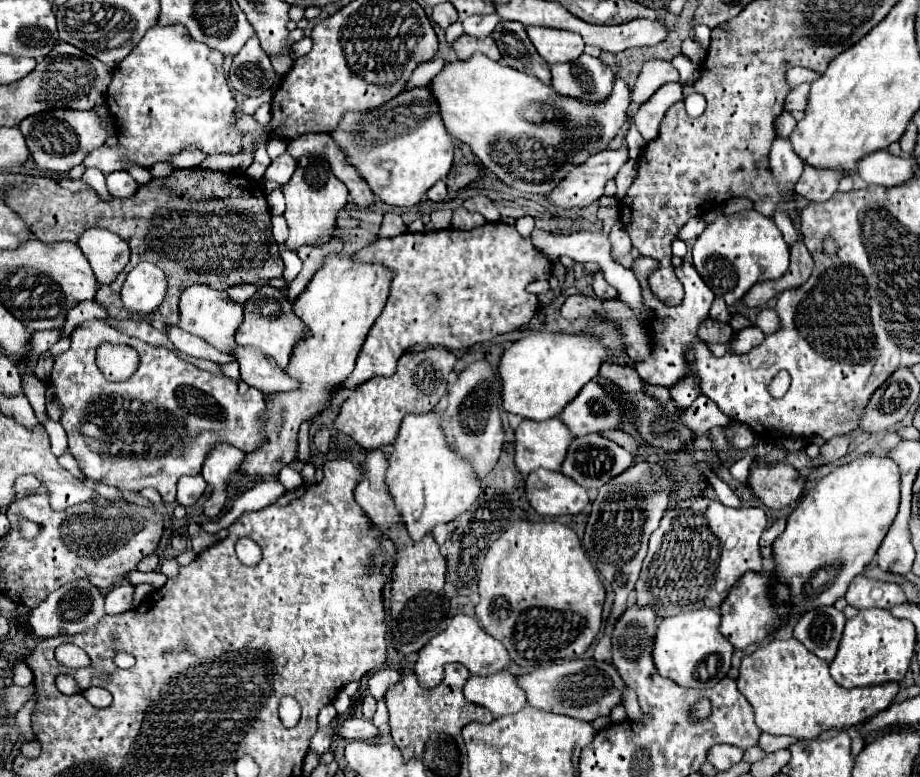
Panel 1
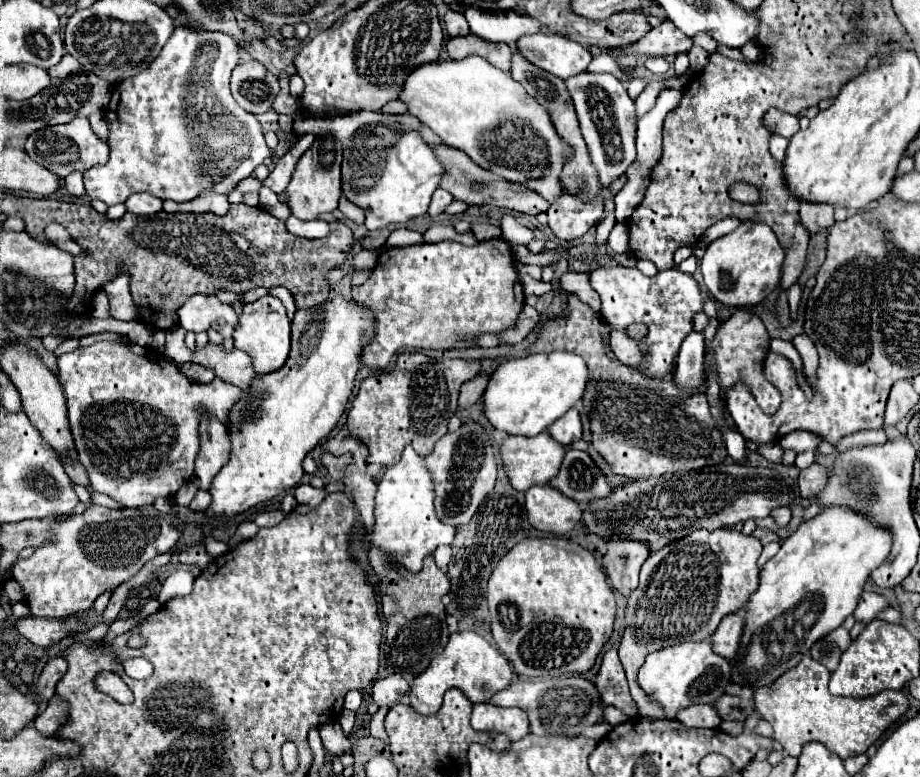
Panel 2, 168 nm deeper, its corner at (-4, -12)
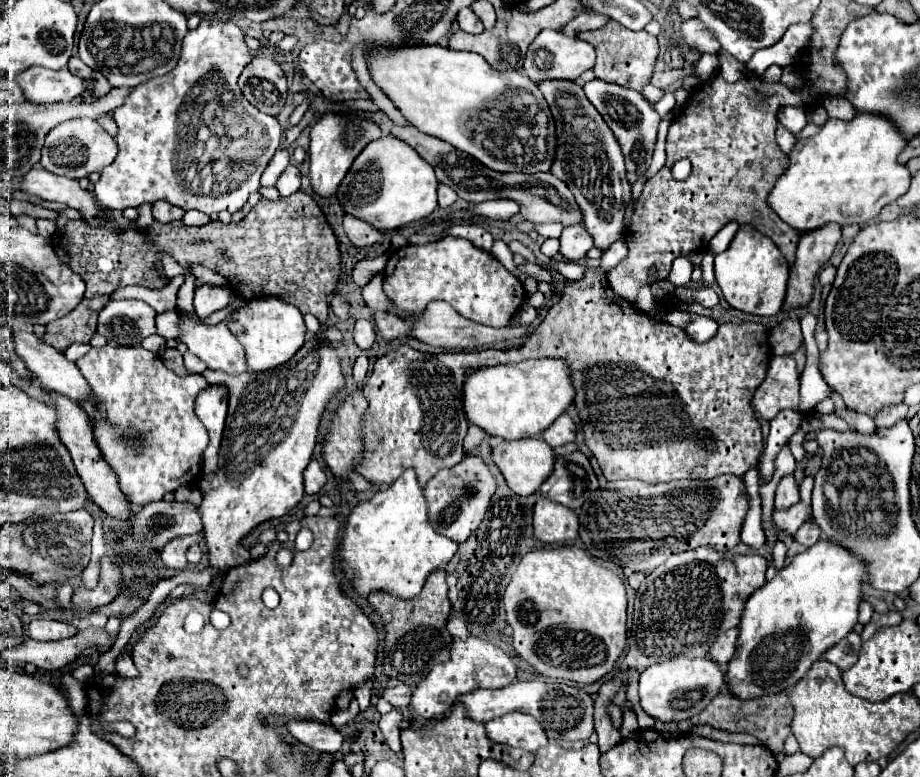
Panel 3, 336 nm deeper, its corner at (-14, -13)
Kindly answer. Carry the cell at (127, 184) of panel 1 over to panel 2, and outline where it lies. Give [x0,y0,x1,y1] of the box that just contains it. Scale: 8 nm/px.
[126,193,162,215]

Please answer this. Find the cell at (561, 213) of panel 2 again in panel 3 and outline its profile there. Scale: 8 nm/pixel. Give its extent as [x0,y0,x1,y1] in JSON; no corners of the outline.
[560,224,594,262]

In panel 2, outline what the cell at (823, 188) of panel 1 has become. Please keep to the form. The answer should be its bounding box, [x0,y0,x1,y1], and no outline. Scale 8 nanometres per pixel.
[800,203,834,233]

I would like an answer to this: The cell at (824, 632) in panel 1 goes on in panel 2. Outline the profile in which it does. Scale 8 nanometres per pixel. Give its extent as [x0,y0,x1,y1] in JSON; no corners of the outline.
[810,627,850,671]

